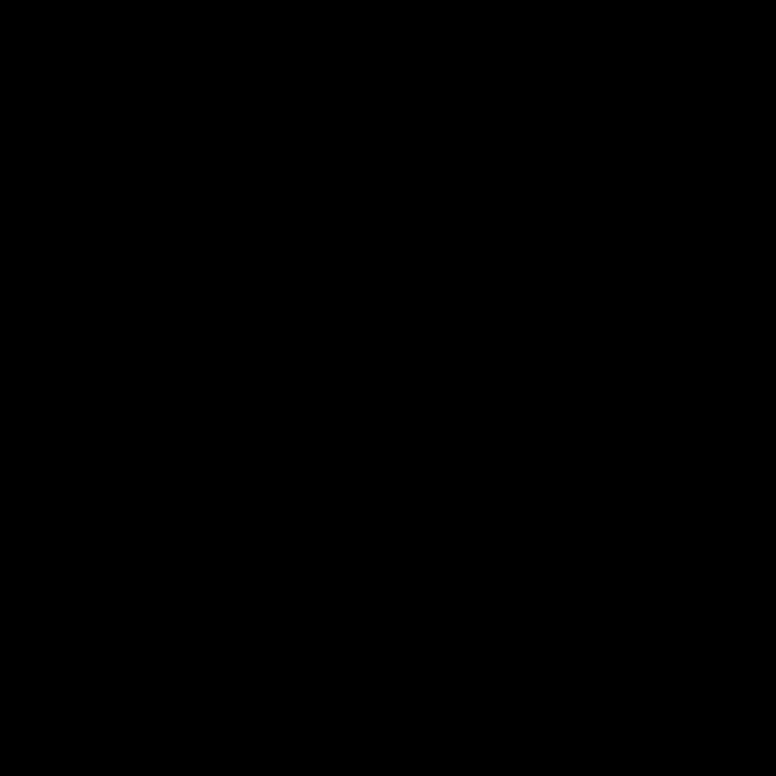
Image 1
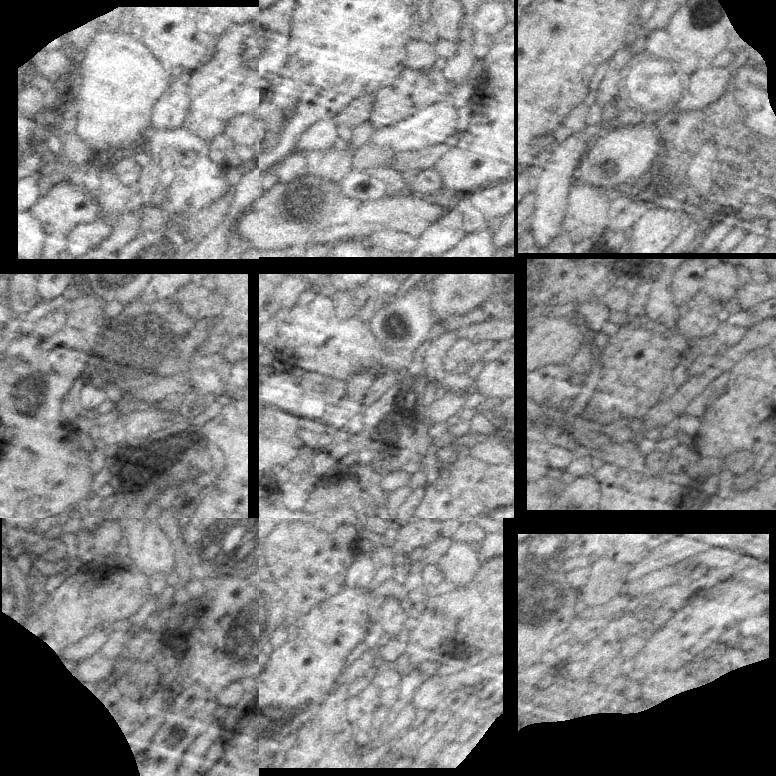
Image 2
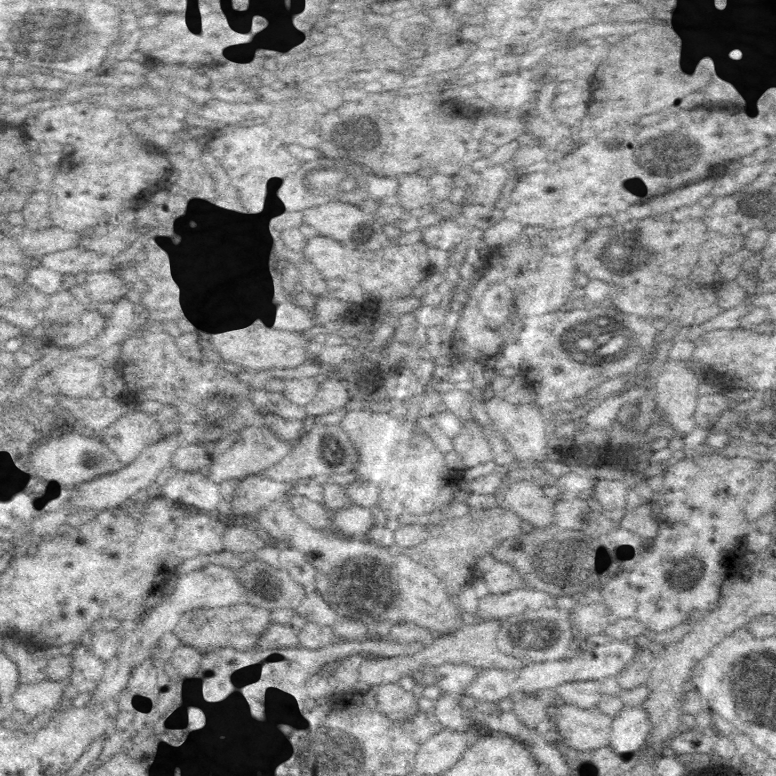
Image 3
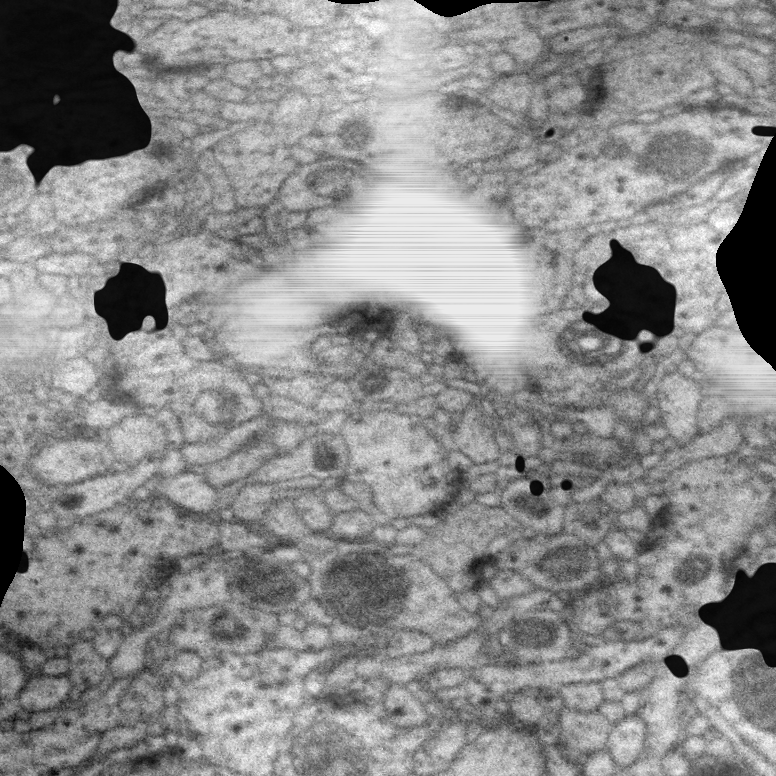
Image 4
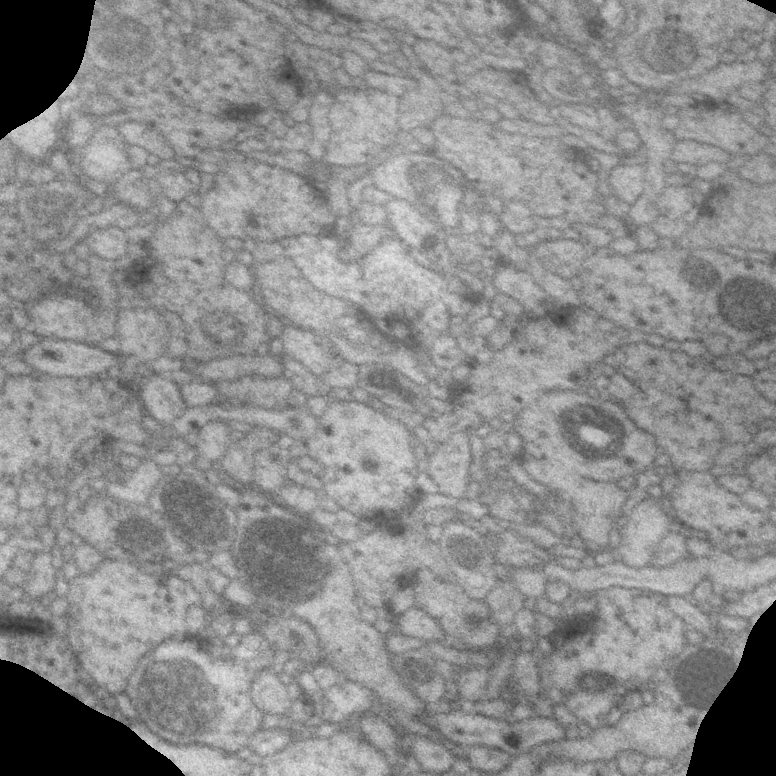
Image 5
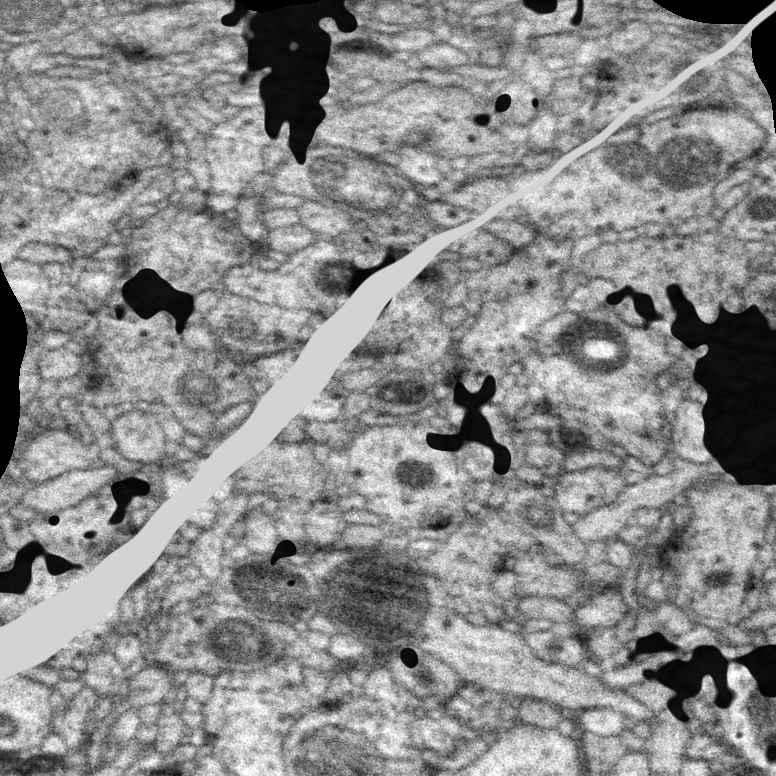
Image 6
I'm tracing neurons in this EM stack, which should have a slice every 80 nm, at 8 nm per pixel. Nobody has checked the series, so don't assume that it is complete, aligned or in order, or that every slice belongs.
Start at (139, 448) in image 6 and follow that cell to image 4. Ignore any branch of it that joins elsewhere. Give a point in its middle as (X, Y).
(134, 438)

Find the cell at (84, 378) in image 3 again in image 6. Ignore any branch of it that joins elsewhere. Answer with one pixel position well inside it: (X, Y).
(61, 365)

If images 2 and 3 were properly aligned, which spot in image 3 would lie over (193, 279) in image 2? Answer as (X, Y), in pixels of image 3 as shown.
(481, 589)

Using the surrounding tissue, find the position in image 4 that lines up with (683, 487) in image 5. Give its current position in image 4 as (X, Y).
(697, 352)

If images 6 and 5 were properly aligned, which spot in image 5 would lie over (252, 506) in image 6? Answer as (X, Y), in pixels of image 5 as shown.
(212, 426)

